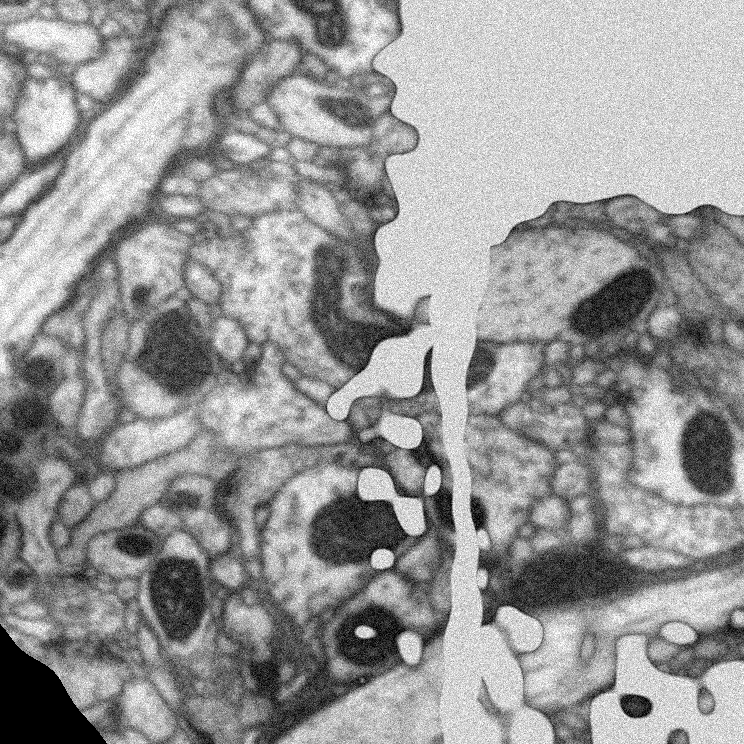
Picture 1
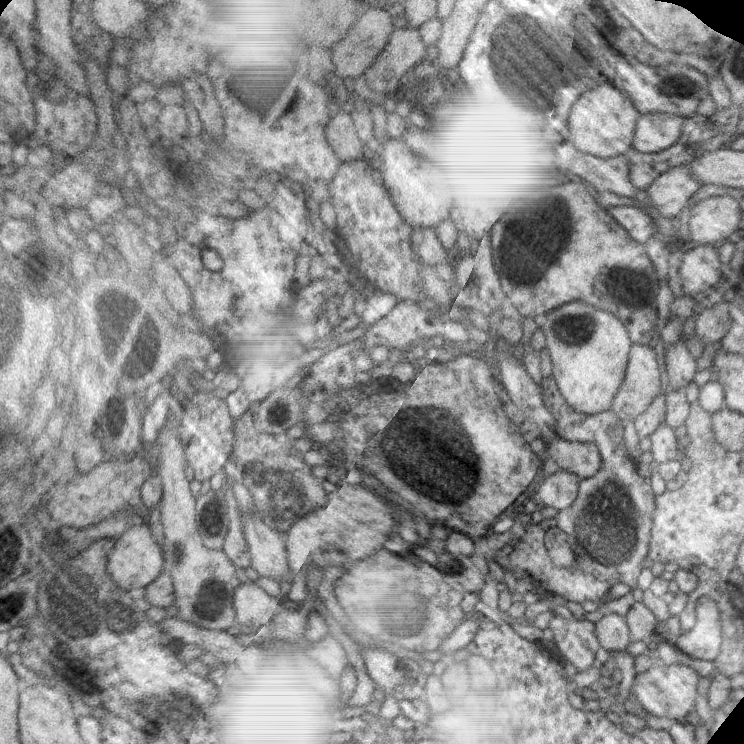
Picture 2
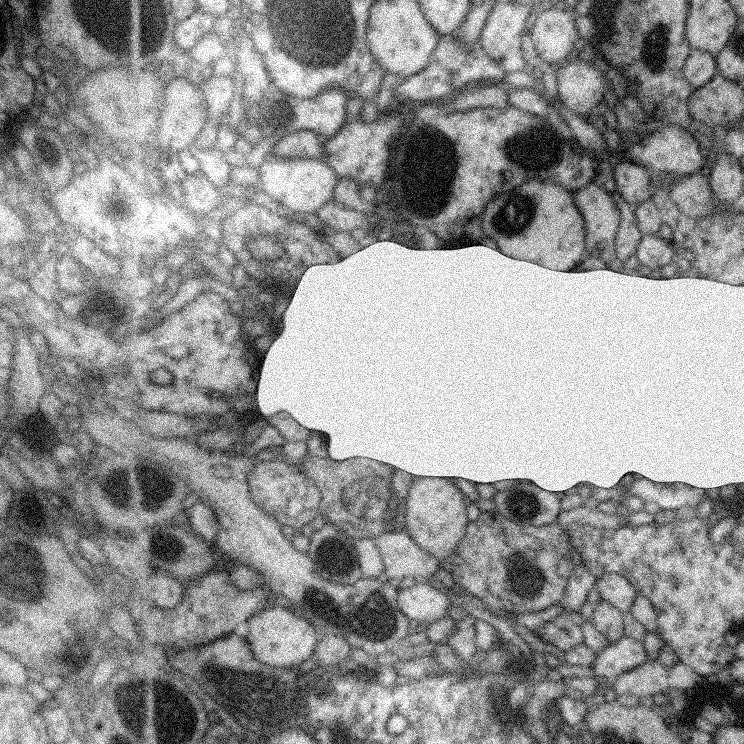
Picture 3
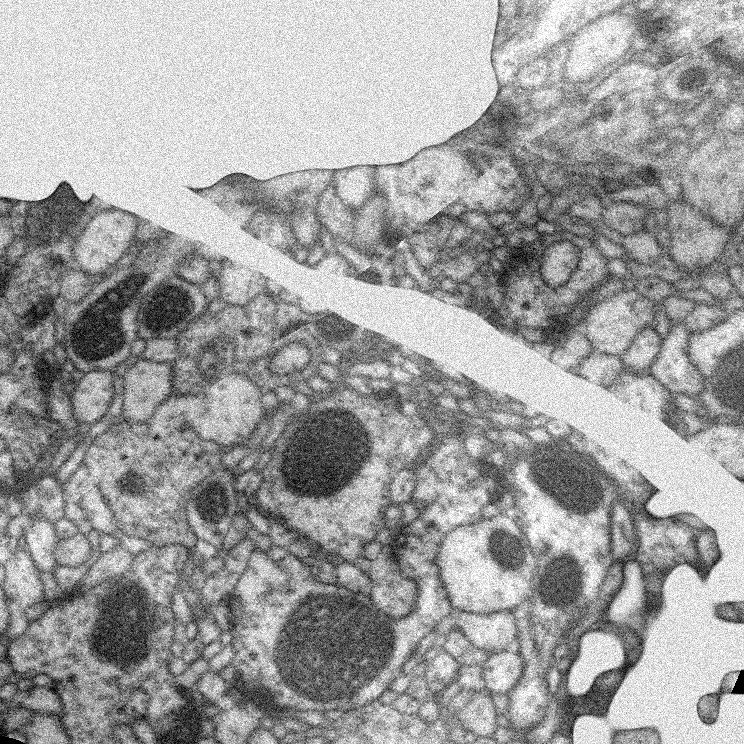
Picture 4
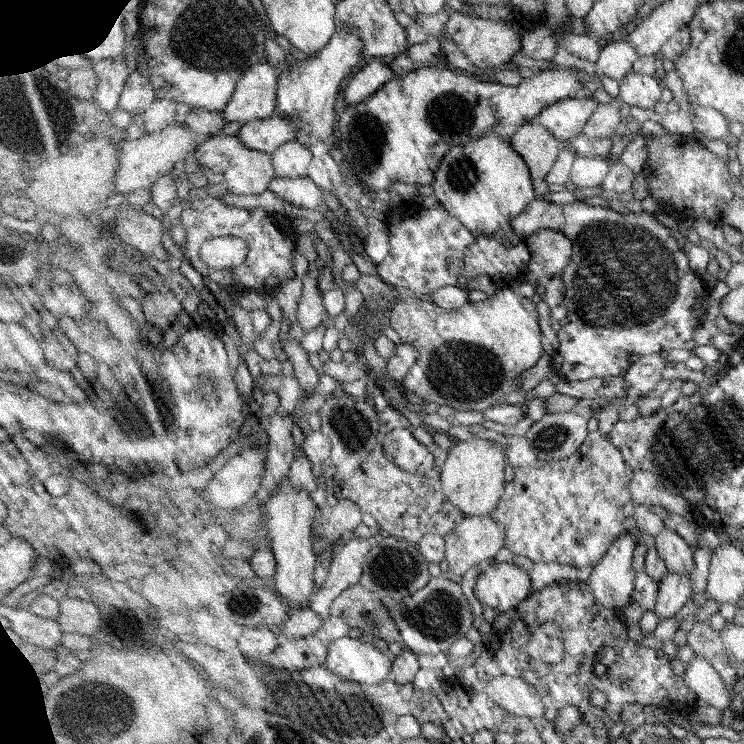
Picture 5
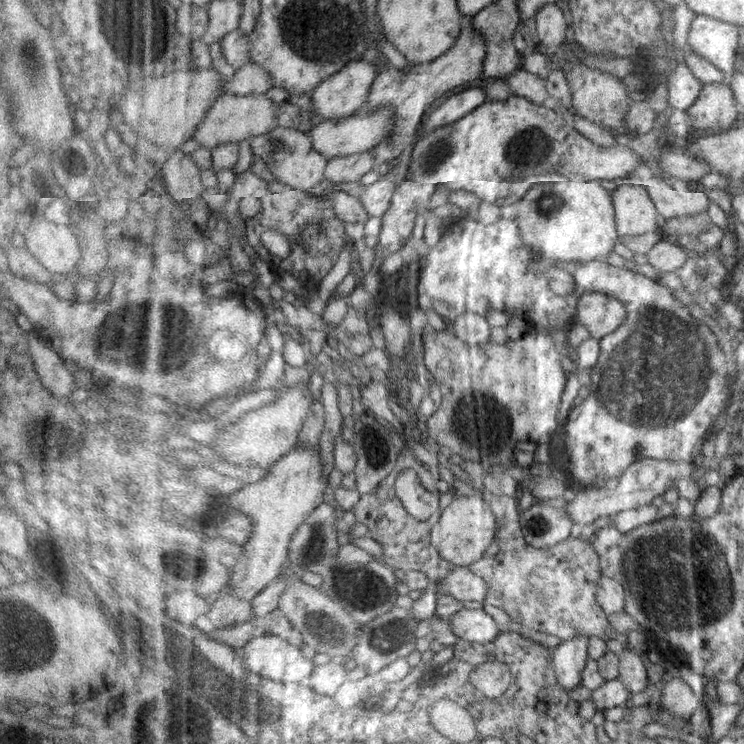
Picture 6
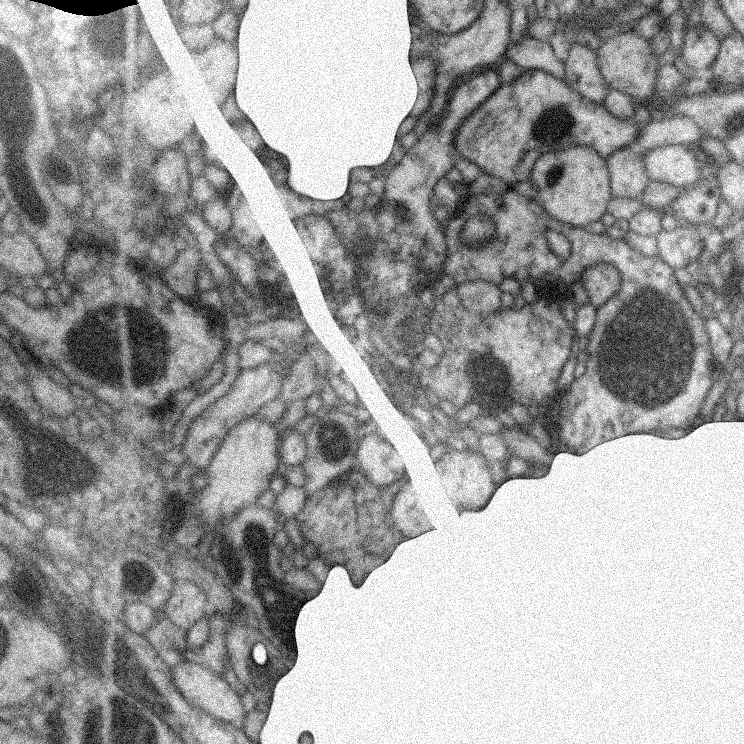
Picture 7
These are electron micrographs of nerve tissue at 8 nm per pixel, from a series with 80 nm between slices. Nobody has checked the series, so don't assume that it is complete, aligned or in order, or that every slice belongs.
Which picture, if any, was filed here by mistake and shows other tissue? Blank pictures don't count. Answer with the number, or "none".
1

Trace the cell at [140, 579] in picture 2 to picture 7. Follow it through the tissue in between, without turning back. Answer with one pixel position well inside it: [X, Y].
[205, 691]

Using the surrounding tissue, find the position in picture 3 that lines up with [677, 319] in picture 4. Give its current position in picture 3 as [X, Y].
[273, 113]

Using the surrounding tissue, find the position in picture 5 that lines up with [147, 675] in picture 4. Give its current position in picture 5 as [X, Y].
[735, 400]

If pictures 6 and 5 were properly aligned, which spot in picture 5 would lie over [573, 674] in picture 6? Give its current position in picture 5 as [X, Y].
[621, 599]

